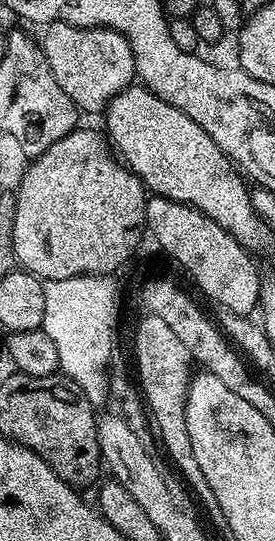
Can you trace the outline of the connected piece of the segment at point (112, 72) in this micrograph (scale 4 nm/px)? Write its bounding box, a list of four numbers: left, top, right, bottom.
[40,22,135,111]

